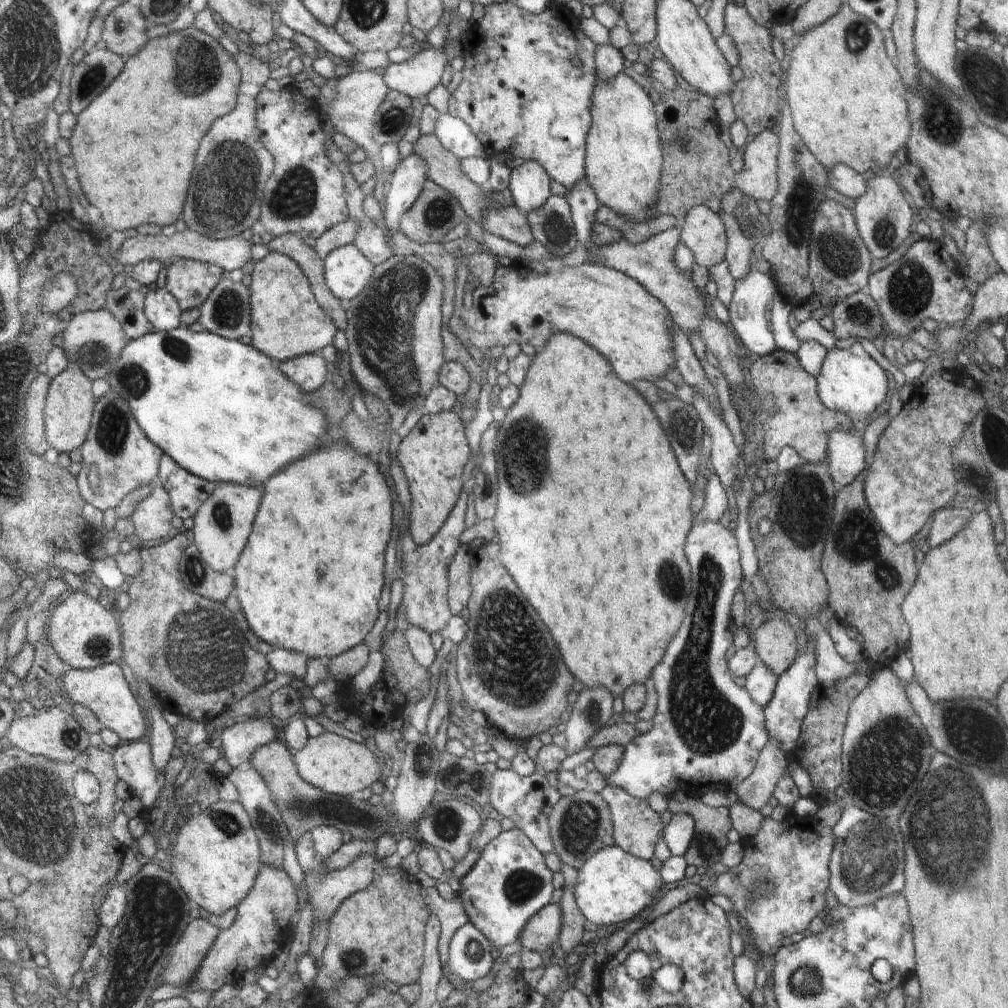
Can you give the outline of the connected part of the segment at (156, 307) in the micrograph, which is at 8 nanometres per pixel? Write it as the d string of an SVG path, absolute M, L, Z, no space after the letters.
M165 288L148 292L144 312L156 331L169 331L180 327L182 310L176 298Z

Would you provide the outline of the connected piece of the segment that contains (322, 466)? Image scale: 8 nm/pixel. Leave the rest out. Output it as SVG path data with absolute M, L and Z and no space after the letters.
M333 437L328 442L322 442L319 448L318 452L288 466L284 470L286 474L276 474L265 482L262 510L258 509L257 512L258 526L254 526L254 538L249 538L250 546L245 546L246 554L241 554L231 575L247 623L264 642L278 649L305 654L310 659L328 660L366 642L366 634L370 634L370 630L378 626L378 618L386 614L386 610L382 610L382 590L386 590L386 550L390 538L394 538L394 485L382 465L374 464L368 456L356 452L354 448L339 447Z

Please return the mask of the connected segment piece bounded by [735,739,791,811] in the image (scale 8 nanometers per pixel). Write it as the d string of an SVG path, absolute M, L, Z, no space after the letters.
M769 739L765 749L761 750L752 776L735 791L739 801L755 811L760 811L774 797L774 789L779 779L785 775L790 759Z

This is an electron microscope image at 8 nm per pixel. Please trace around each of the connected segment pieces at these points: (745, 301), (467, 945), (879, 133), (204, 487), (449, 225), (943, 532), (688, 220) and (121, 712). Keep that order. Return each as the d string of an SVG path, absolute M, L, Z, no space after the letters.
M752 262L750 270L744 278L735 280L735 289L732 300L728 303L730 325L736 339L742 346L743 350L751 354L760 354L773 351L775 340L771 328L766 321L766 303L773 300L775 288L772 284L770 274L760 273L756 265Z
M468 921L456 930L450 941L449 964L443 967L443 974L458 975L469 983L483 979L492 970L495 961L490 954L491 949L491 942L486 938L486 935Z
M842 4L840 10L834 14L834 16L831 16L827 21L821 22L810 30L807 30L807 33L804 33L800 39L795 40L795 47L791 52L791 59L785 68L787 84L786 100L792 111L793 125L795 127L798 126L796 129L804 139L806 146L813 151L818 162L821 162L826 170L828 167L837 165L838 163L844 163L860 174L868 172L868 170L874 172L875 170L889 169L890 160L892 160L896 152L904 148L908 140L911 131L906 98L908 90L904 79L901 77L900 71L886 54L884 42L884 34L869 18L859 15L851 6L844 4Z
M168 455L161 458L158 478L169 494L173 514L182 519L192 518L217 489L217 483L192 474Z
M427 178L422 192L416 202L410 207L406 215L399 222L399 230L412 241L420 244L440 242L446 232L456 228L464 218L468 218L459 200L448 190L438 186L432 179Z
M958 502L956 506L958 508L944 508L933 514L934 520L932 520L931 530L926 540L931 548L936 548L944 541L954 538L973 515Z
M694 205L683 218L679 240L691 251L695 266L710 268L725 260L728 248L728 230L722 216L710 207Z
M108 663L93 669L68 668L62 678L61 691L68 698L69 705L81 704L94 711L101 725L118 734L121 742L129 743L140 740L146 732L142 710L124 680L119 663Z

